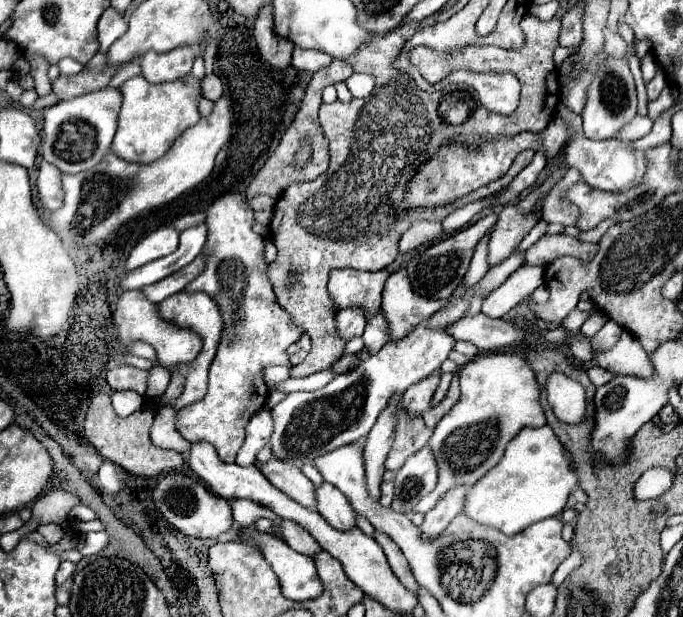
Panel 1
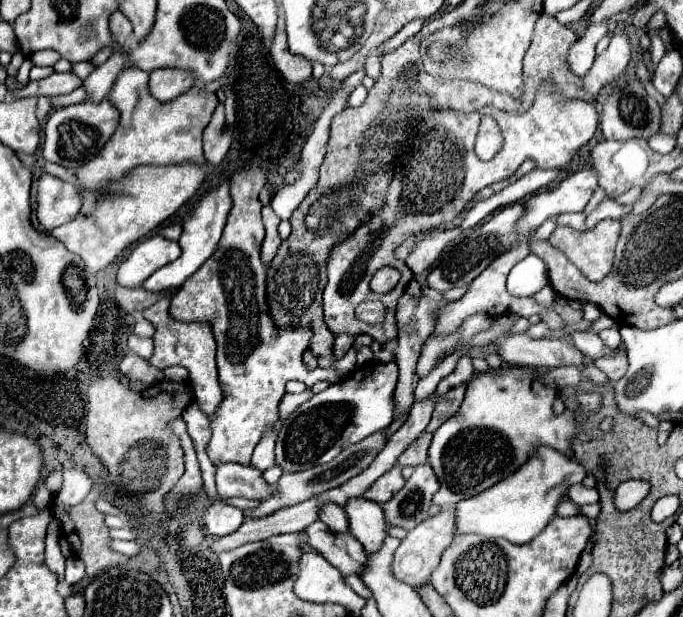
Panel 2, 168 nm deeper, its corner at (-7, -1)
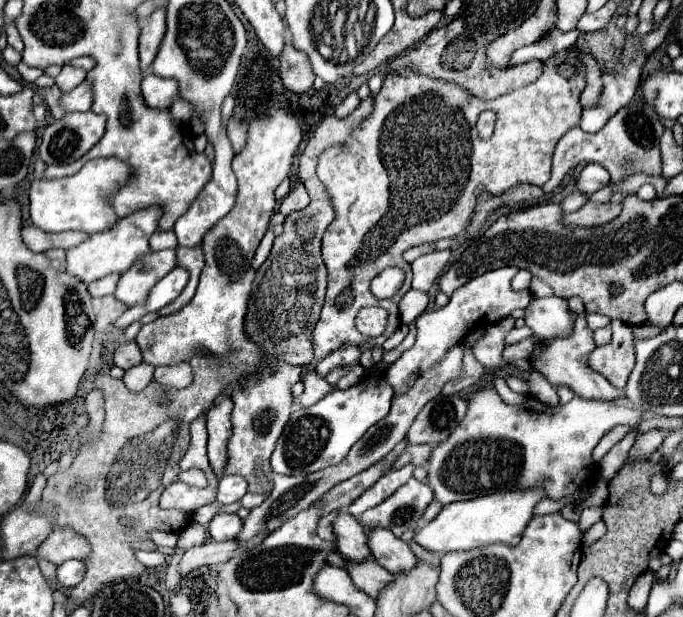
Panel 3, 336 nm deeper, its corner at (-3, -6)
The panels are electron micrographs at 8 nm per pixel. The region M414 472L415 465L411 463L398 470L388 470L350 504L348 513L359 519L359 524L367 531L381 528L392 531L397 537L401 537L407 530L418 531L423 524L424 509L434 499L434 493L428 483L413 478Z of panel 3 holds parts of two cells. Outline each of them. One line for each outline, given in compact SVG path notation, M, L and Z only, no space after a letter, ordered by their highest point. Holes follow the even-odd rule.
M405 464L398 470L388 470L384 476L381 476L370 488L367 488L352 504L347 508L348 513L354 518L359 519L364 512L374 506L384 502L392 496L396 490L399 490L410 478L413 478L415 465Z
M410 478L387 500L364 512L359 524L367 531L381 528L401 537L407 530L420 529L424 509L433 499L434 493L428 483Z

